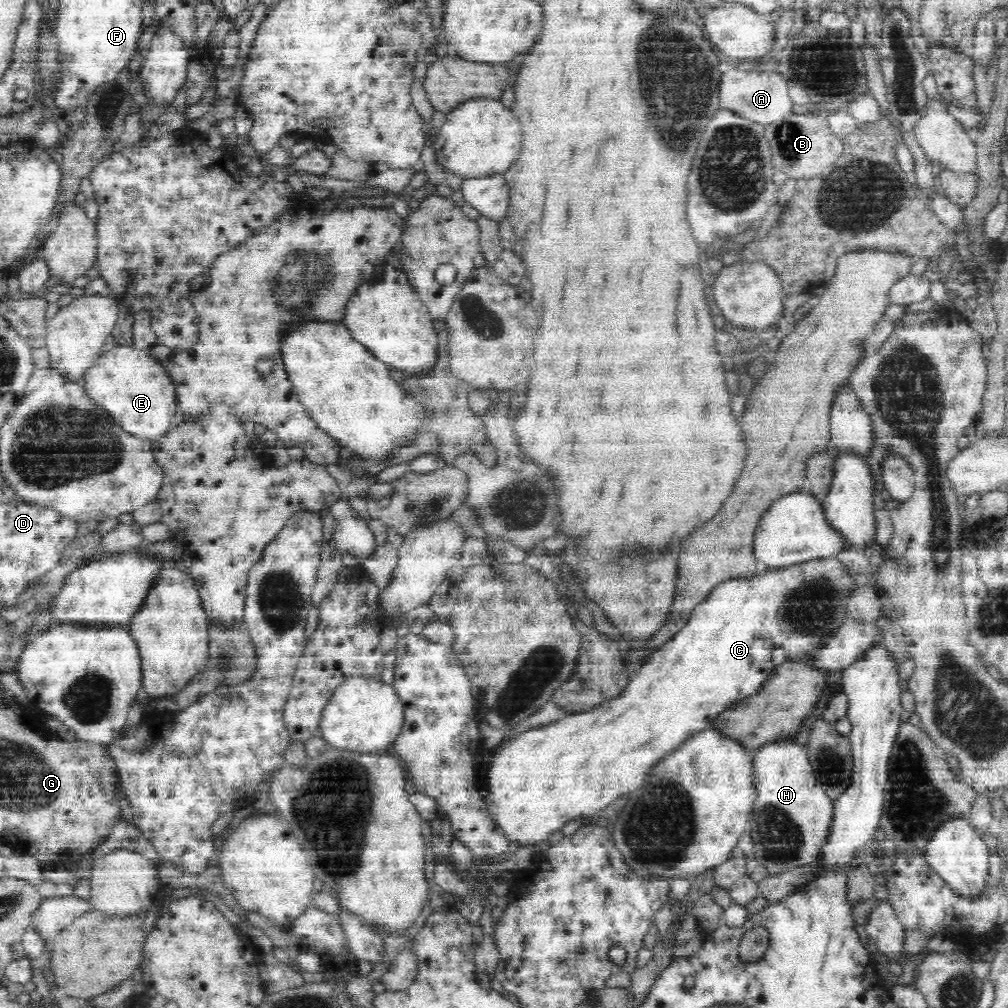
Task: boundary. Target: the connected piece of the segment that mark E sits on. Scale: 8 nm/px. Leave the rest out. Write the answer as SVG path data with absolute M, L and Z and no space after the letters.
M118 343L116 347L103 352L79 383L126 432L140 438L154 441L172 428L177 420L177 384L168 369L151 352L132 343Z

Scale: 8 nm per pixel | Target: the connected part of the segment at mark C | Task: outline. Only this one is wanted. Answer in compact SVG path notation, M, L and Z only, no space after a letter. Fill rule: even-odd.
M828 554L828 556L820 556L820 558L808 558L802 562L792 562L776 567L766 567L766 570L757 570L757 574L752 577L737 577L721 581L706 594L704 600L696 604L686 626L672 640L668 640L668 644L664 644L662 648L658 648L650 656L644 656L646 662L633 668L632 674L628 678L628 686L624 686L624 690L618 698L606 698L586 712L562 716L557 722L548 724L548 726L523 732L519 737L506 739L505 743L501 743L500 748L488 765L488 791L491 794L491 801L487 804L487 809L492 813L494 820L506 833L510 841L516 841L521 845L532 844L533 846L540 841L549 839L551 834L555 833L558 828L562 828L570 820L602 813L608 804L612 804L612 801L620 798L620 796L639 790L647 780L651 768L669 752L684 744L684 741L688 740L694 733L711 728L714 719L721 712L732 707L734 702L740 702L742 698L752 696L762 689L769 676L772 676L780 664L790 661L804 661L813 664L815 652L823 647L840 627L853 620L848 614L848 607L850 596L857 587L854 576L850 574L848 567L836 554Z

